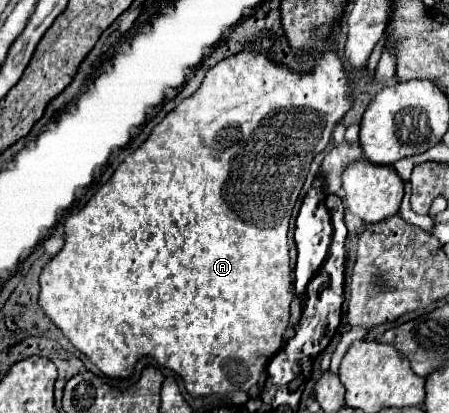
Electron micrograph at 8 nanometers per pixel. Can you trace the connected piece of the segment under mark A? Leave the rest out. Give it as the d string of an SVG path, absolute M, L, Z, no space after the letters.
M243 51L219 61L207 71L201 87L153 127L147 141L117 167L113 177L89 199L89 203L65 219L65 245L45 265L39 277L39 305L43 307L45 315L61 329L61 333L77 351L85 353L105 375L113 379L129 377L135 361L141 355L153 355L161 365L179 373L187 391L195 397L209 393L249 391L263 377L271 357L283 347L283 335L289 325L289 305L293 301L293 293L289 289L291 275L287 245L291 211L301 193L313 157L327 147L333 127L351 107L349 93L351 89L343 71L343 63L335 51L327 51L309 75L299 75L289 67L277 67L267 59L267 55L255 51Z

